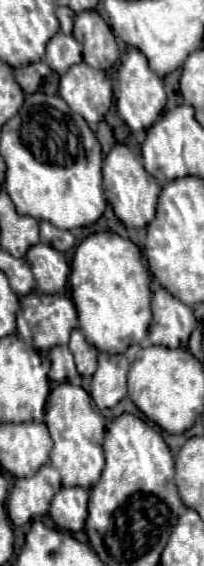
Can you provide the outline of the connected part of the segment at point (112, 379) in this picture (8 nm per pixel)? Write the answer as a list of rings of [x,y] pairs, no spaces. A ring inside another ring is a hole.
[[[108,353],[98,355],[98,369],[92,375],[90,397],[94,399],[100,411],[118,405],[118,401],[126,397],[128,367],[130,363],[124,355],[120,357],[108,357]]]

